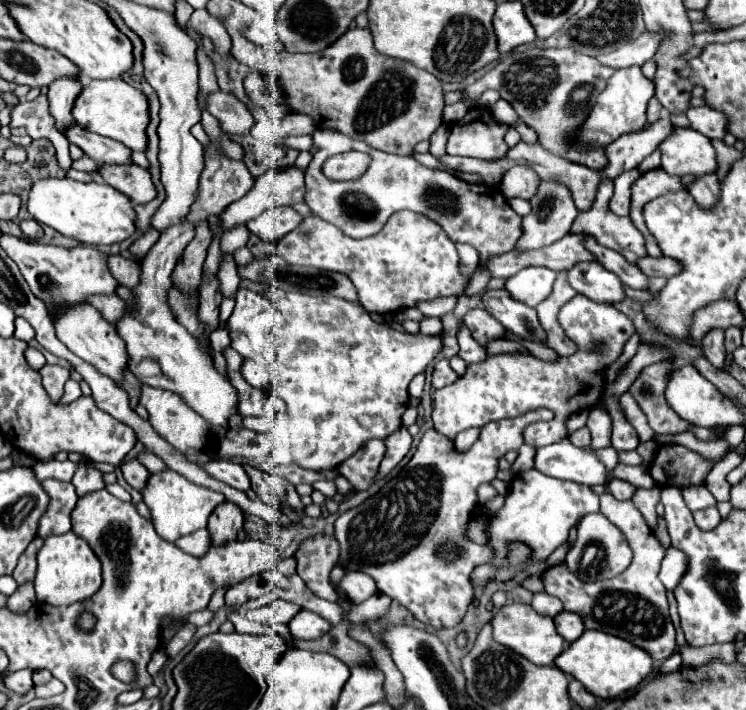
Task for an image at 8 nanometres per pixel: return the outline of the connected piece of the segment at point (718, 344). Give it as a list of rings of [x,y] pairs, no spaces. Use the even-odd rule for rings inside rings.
[[[712,332],[712,336],[704,336],[702,344],[704,344],[704,356],[710,360],[710,364],[716,366],[718,370],[724,370],[724,358],[726,358],[724,336],[720,336],[720,332]]]

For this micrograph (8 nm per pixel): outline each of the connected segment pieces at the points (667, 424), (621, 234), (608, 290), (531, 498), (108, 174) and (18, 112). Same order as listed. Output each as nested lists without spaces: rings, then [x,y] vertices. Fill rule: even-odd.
[[[668,360],[650,364],[640,372],[636,382],[628,390],[648,416],[648,424],[656,434],[678,434],[690,428],[690,424],[686,420],[680,420],[680,416],[676,416],[676,412],[672,412],[672,408],[668,408],[664,400],[668,376],[670,376]]]
[[[604,180],[598,188],[598,194],[596,194],[596,200],[592,204],[592,208],[588,212],[580,212],[578,218],[576,218],[576,224],[572,226],[572,232],[588,232],[592,236],[596,236],[596,240],[610,248],[610,250],[616,250],[618,254],[622,254],[628,262],[636,262],[638,258],[644,258],[646,256],[646,248],[644,248],[644,236],[636,230],[636,226],[632,224],[630,218],[624,218],[624,216],[616,216],[610,208],[608,208],[608,202],[612,198],[612,190],[614,190],[614,184],[610,180]]]
[[[578,262],[568,270],[568,284],[594,302],[620,302],[624,288],[620,278],[596,262]]]
[[[528,470],[518,474],[510,482],[510,490],[506,494],[504,506],[492,514],[486,526],[488,546],[492,548],[490,566],[496,568],[494,582],[506,582],[512,576],[520,574],[528,564],[546,560],[560,542],[568,538],[568,532],[590,512],[598,512],[598,496],[590,490],[590,486],[576,484],[576,482],[560,482],[556,478],[544,476],[536,470]],[[510,544],[524,544],[530,550],[530,560],[518,566],[508,562],[508,548]]]
[[[102,164],[98,176],[130,198],[132,204],[146,204],[156,196],[150,172],[138,164]]]
[[[38,96],[32,102],[20,102],[18,106],[14,106],[10,128],[16,126],[24,126],[32,138],[48,138],[56,148],[58,164],[64,170],[70,168],[72,158],[68,154],[68,140],[54,126],[54,118],[50,114],[46,96]]]

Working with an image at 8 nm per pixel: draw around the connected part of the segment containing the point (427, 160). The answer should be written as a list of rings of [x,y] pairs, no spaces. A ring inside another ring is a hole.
[[[412,152],[412,156],[420,162],[420,164],[424,164],[424,166],[428,166],[428,168],[436,168],[436,170],[446,170],[446,168],[442,168],[442,164],[440,164],[440,160],[436,160],[432,154],[418,154],[418,152]]]

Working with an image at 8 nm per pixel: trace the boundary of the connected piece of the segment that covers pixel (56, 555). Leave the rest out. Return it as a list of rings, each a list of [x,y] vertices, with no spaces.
[[[74,532],[50,536],[44,540],[44,546],[38,552],[38,572],[34,586],[38,602],[42,604],[68,606],[74,602],[82,602],[96,594],[102,586],[102,564],[88,546],[88,542]]]

